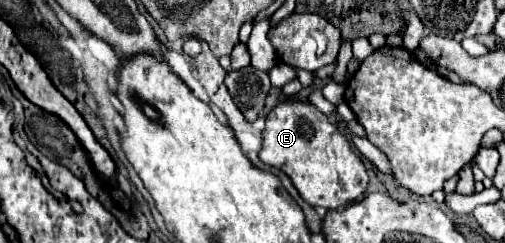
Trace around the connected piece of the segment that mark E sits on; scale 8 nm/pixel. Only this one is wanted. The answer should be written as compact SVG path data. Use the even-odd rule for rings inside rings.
M286 100L274 106L266 116L262 138L260 160L284 170L310 206L332 210L358 200L366 192L368 172L360 156L352 150L346 134L342 134L336 124L330 124L328 116L318 112L310 102Z

